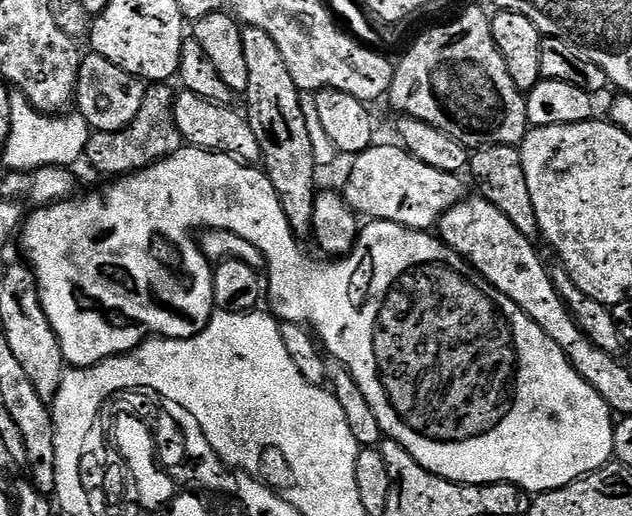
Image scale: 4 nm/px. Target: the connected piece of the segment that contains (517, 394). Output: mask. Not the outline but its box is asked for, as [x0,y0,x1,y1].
[19,145,614,492]

